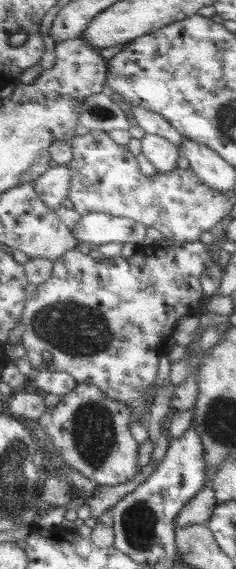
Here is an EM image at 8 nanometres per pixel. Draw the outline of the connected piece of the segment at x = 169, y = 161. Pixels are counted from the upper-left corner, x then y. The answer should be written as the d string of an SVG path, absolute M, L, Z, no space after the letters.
M146 133L141 139L141 152L162 173L174 171L181 156L181 150L173 141L153 133Z

